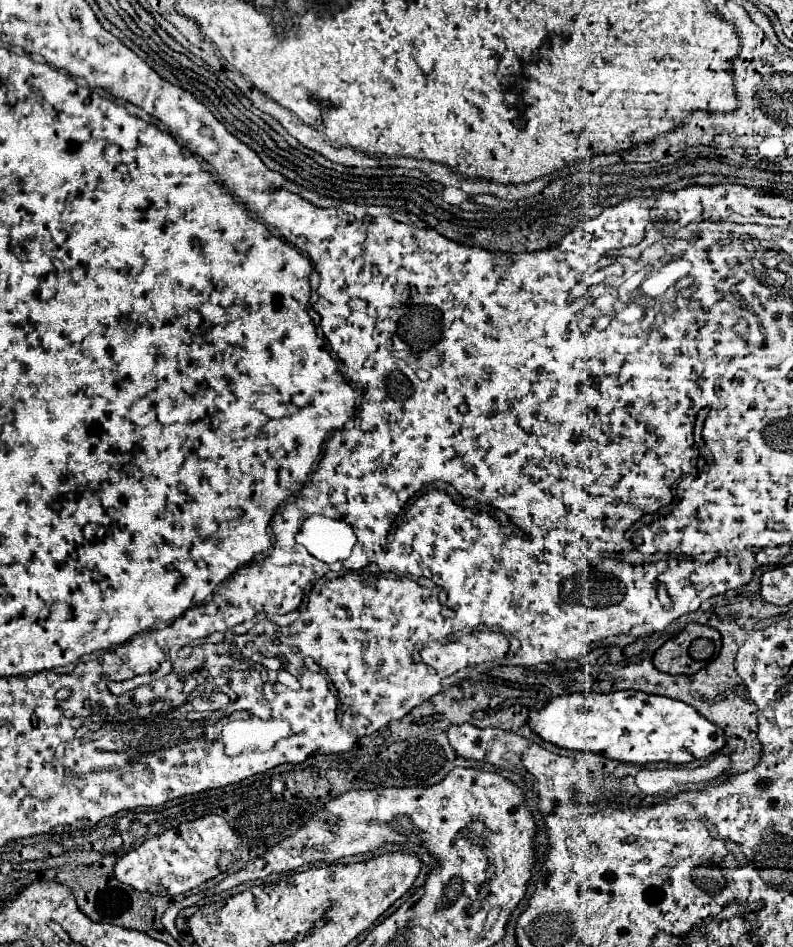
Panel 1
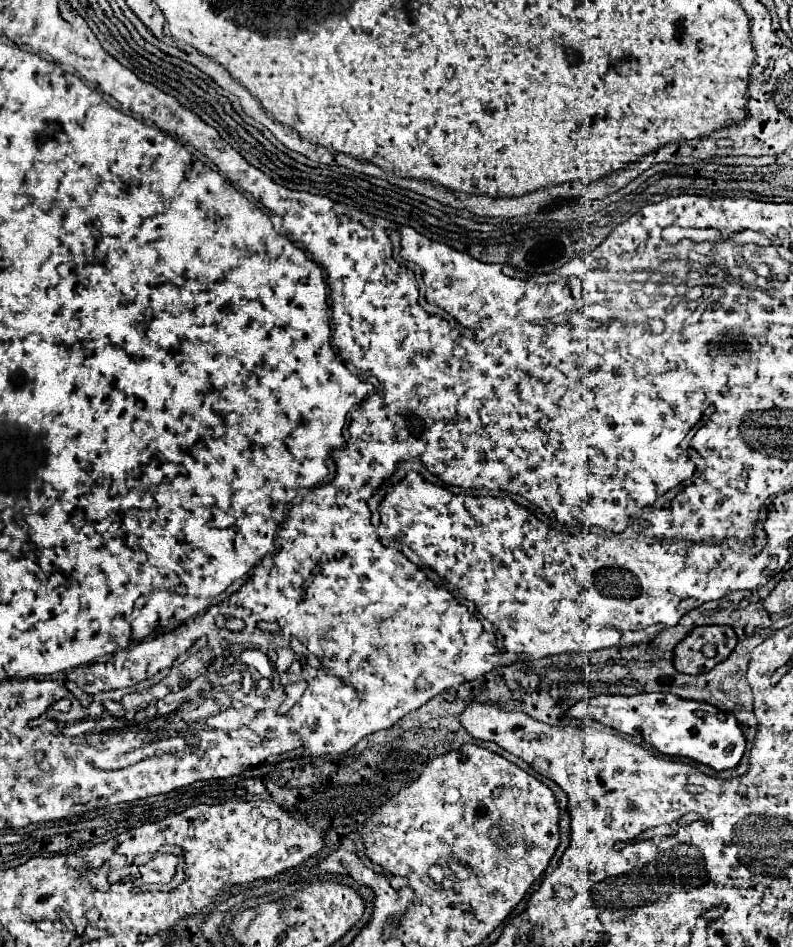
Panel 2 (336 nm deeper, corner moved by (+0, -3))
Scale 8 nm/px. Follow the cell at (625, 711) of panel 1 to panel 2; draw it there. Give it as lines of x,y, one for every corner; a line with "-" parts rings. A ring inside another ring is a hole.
637,693
631,697
599,695
573,705
569,717
595,719
631,737
641,737
663,755
687,757
715,771
737,767
745,753
745,735
735,715
727,715
709,703
681,699
671,693

